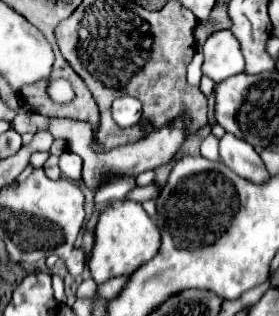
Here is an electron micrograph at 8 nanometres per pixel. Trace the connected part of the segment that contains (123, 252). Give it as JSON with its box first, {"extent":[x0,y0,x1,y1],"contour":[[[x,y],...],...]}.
{"extent":[88,200,160,284],"contour":[[[134,200],[110,202],[98,216],[98,222],[94,228],[94,246],[88,258],[90,276],[96,284],[102,284],[108,278],[132,274],[142,264],[146,264],[158,252],[158,248],[160,248],[160,232],[144,212],[142,204]]]}

